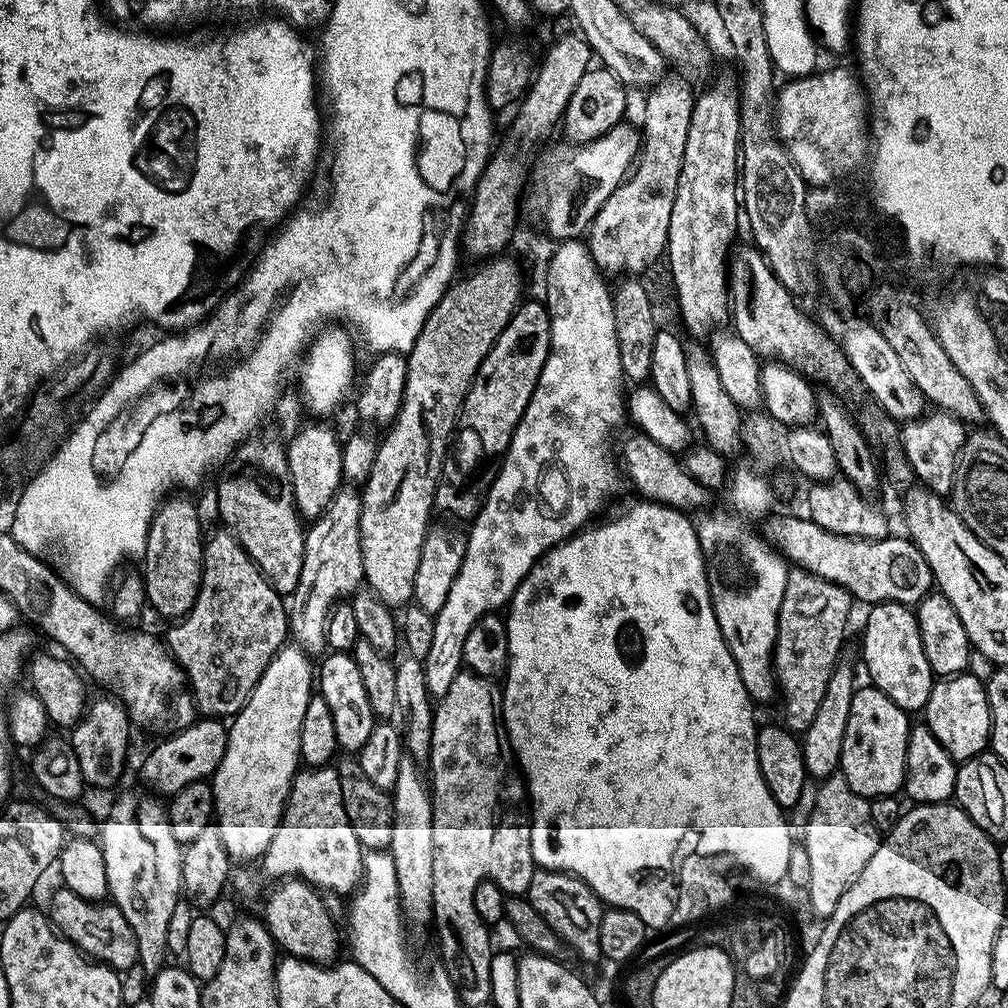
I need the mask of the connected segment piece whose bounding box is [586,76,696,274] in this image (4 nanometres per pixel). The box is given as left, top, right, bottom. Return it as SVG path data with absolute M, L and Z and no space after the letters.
M672 76L662 81L654 91L647 93L646 112L641 131L641 149L634 171L603 203L602 209L589 225L586 236L590 254L601 272L605 274L611 274L611 272L642 274L638 272L646 271L659 256L661 259L665 255L668 247L670 215L672 215L677 194L678 178L695 97L695 91L692 92L689 82L678 76Z

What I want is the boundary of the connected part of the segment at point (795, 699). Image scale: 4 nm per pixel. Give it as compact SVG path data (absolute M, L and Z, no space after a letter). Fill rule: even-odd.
M800 567L789 571L782 606L778 610L772 666L782 700L784 696L783 723L797 734L806 732L825 697L827 683L842 656L840 647L844 644L852 606L853 596L842 586L824 581Z

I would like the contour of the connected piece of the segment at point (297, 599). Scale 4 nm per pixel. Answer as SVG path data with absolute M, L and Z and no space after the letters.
M344 486L337 492L330 506L307 525L302 554L302 575L292 592L288 609L290 636L309 657L325 655L327 644L327 622L329 613L341 602L361 591L364 584L362 566L362 542L360 541L360 492L355 487Z

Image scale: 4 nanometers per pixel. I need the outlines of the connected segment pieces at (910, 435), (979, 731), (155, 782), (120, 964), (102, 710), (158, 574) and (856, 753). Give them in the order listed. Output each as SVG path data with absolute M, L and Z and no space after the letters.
M939 410L929 411L916 420L907 421L899 429L900 449L912 467L913 477L935 496L951 497L956 463L964 445L966 426L958 418Z
M961 674L940 678L933 683L932 693L922 710L923 723L942 742L953 760L973 760L989 747L992 734L992 715L988 705L988 689L985 681L973 674Z
M200 718L181 732L165 735L161 739L164 741L145 758L140 768L145 782L149 784L147 787L161 797L170 798L182 790L182 786L190 786L190 782L208 780L222 762L228 745L228 728L220 724L223 723L216 718Z
M60 886L52 896L52 927L69 942L84 953L85 956L123 974L127 968L138 962L138 946L134 938L134 930L130 930L130 922L126 922L122 910L111 902L93 902L86 898L78 898L74 890Z
M100 696L87 705L86 711L80 717L80 721L75 724L70 732L70 743L74 750L74 758L78 758L78 770L82 770L82 778L85 785L96 788L112 788L120 780L120 775L124 772L124 759L128 756L128 728L130 721L128 711L119 699L108 696Z
M172 494L161 500L160 507L152 516L152 521L148 527L148 537L146 546L142 553L144 559L144 572L142 579L144 582L144 599L149 609L153 608L160 616L176 622L187 616L188 611L194 606L198 598L198 590L202 582L202 570L204 569L204 542L202 529L198 526L198 510L191 499L187 500L187 495Z
M875 686L867 687L857 687L853 694L845 737L842 740L839 771L846 778L850 790L860 796L894 796L904 787L910 716L883 690Z

